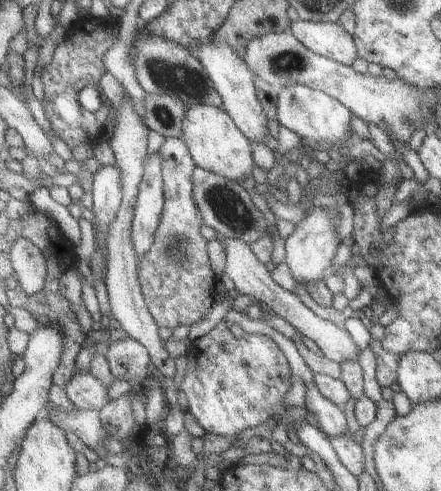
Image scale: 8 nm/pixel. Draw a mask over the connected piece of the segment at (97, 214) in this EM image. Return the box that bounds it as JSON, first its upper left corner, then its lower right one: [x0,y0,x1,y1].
[87,165,123,280]

